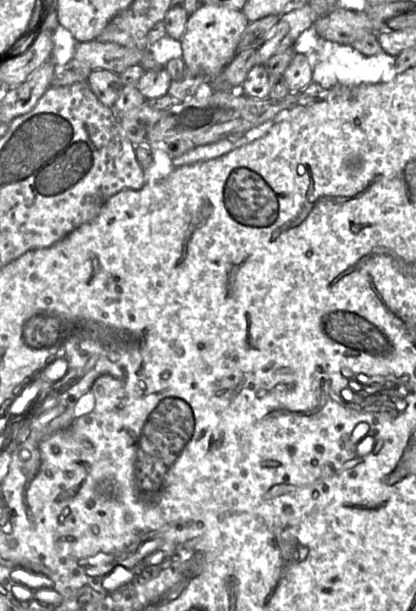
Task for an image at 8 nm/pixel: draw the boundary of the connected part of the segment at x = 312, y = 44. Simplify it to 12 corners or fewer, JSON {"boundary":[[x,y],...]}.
{"boundary":[[313,26],[292,48],[324,88],[377,84],[397,75],[396,57],[365,56]]}

